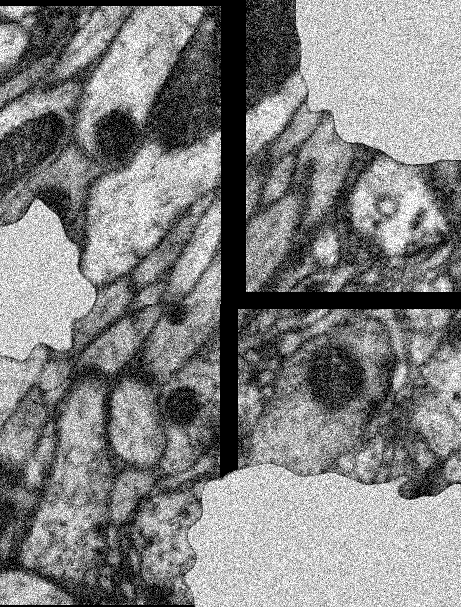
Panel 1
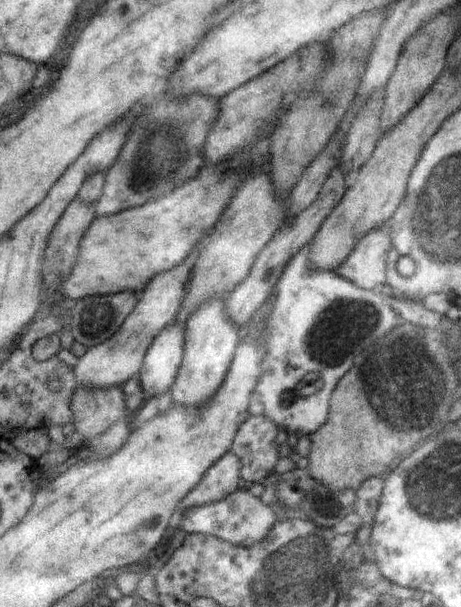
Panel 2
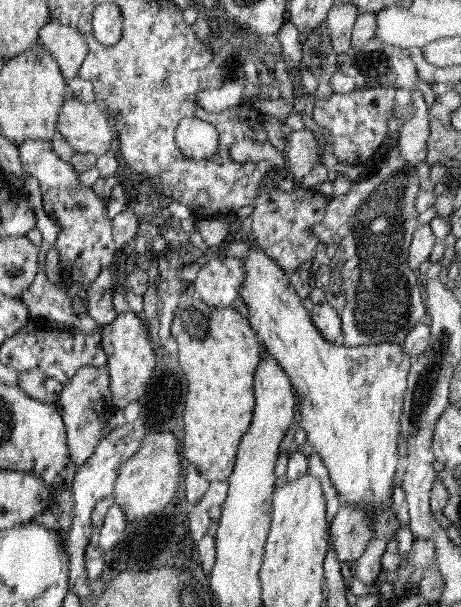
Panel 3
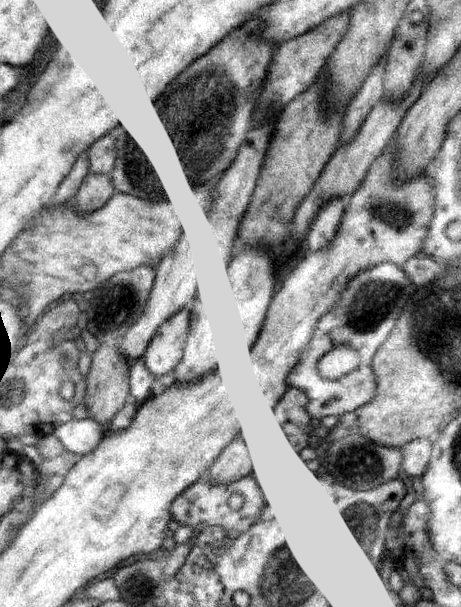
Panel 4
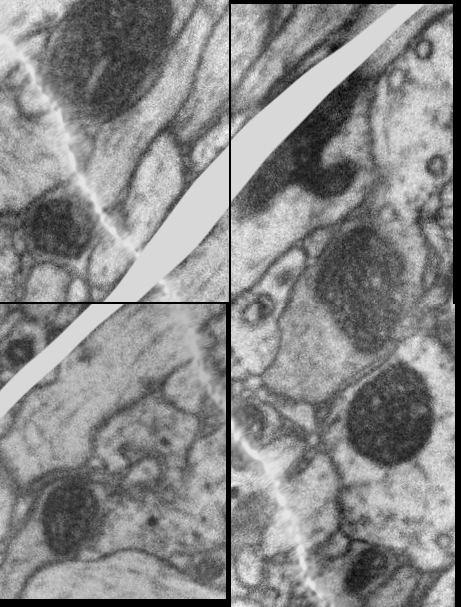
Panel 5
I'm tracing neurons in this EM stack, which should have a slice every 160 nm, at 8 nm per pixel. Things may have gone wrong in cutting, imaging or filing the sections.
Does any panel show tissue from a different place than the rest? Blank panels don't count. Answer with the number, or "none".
3

